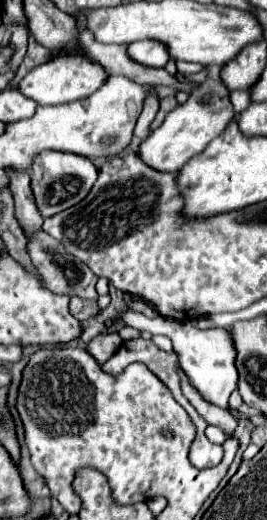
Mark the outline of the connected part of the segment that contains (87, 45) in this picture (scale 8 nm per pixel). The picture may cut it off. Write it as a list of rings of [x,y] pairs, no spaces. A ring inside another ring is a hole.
[[[82,30],[76,40],[78,40],[76,46],[80,50],[84,50],[92,60],[100,62],[110,72],[110,76],[122,74],[138,84],[172,86],[176,90],[186,90],[186,92],[192,92],[198,86],[198,84],[188,86],[188,84],[178,82],[164,68],[150,68],[150,66],[130,60],[130,56],[126,52],[126,44],[102,44],[102,42],[94,40],[94,34],[90,30]]]

